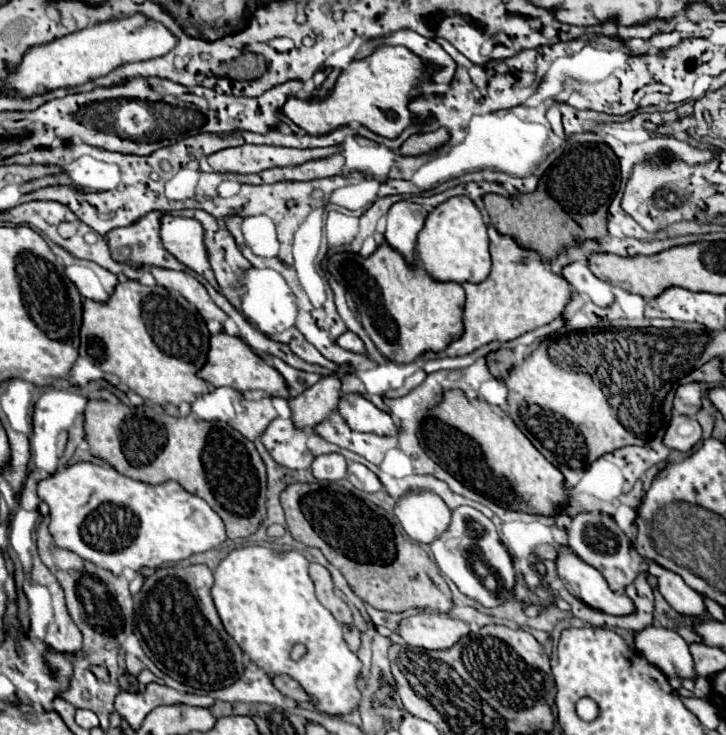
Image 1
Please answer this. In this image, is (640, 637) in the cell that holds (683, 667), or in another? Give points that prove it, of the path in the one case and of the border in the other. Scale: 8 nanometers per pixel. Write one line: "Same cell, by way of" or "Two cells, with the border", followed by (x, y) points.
Same cell, by way of (680, 663)

